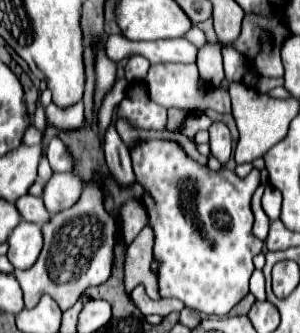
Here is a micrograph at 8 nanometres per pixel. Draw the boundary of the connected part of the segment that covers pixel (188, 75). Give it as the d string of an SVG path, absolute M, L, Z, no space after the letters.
M161 63L161 65L151 65L145 83L149 89L149 97L151 101L155 101L157 105L163 105L165 109L169 107L183 107L189 111L205 111L205 109L213 109L217 113L231 113L231 99L227 91L221 91L217 87L207 87L203 91L199 91L197 87L193 89L193 81L199 81L199 73L197 73L197 65L183 65L183 63Z

